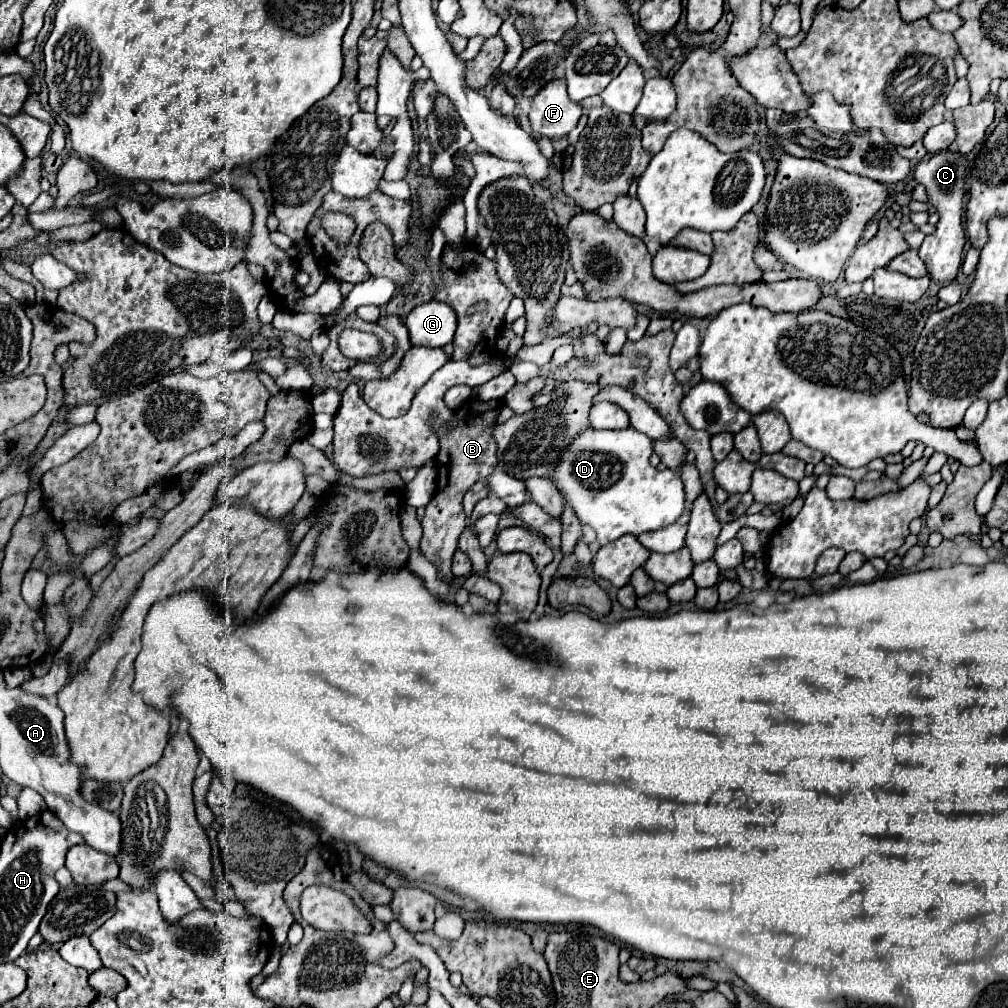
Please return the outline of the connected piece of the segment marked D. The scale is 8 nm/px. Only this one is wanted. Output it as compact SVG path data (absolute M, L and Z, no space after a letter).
M584 428L572 442L566 446L550 472L550 482L556 486L560 496L572 506L574 514L582 524L588 524L596 530L598 542L608 544L624 534L642 534L648 530L658 530L670 526L680 516L680 510L686 508L684 484L678 472L666 470L658 472L650 466L652 456L652 440L646 434L636 432L634 428L624 430L594 430Z

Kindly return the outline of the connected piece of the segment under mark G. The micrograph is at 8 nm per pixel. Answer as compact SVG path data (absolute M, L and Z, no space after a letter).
M430 300L408 314L406 328L414 346L442 348L454 338L456 312L444 302Z

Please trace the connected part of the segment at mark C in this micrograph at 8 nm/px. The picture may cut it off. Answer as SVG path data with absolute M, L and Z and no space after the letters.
M944 150L940 154L928 154L920 164L916 164L912 176L918 184L922 184L928 192L928 204L936 206L940 216L936 232L926 236L920 246L920 258L928 268L930 280L944 284L952 282L958 276L962 264L962 248L964 248L964 230L962 230L962 198L966 194L966 178L970 174L970 162L958 154L956 150Z

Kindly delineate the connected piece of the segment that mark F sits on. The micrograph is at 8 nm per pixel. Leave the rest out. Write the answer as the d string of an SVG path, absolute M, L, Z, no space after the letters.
M564 80L548 82L534 98L530 108L530 124L536 136L562 138L580 120L580 104L572 102Z

